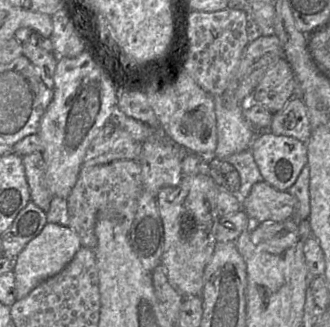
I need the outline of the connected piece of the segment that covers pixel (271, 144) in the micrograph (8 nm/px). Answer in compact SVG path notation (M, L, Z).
M272 132L256 136L250 150L263 181L280 191L289 189L308 164L307 144L290 136L275 135Z

